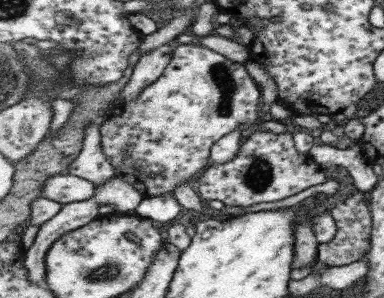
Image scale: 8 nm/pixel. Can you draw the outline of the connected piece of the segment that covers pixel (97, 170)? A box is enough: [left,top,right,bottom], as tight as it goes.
[68,121,116,184]

